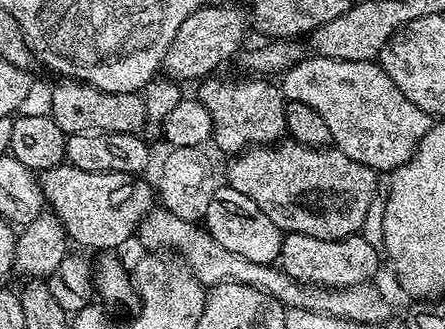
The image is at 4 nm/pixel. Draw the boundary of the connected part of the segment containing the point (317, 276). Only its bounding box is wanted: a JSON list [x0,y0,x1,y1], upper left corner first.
[278,234,380,290]

